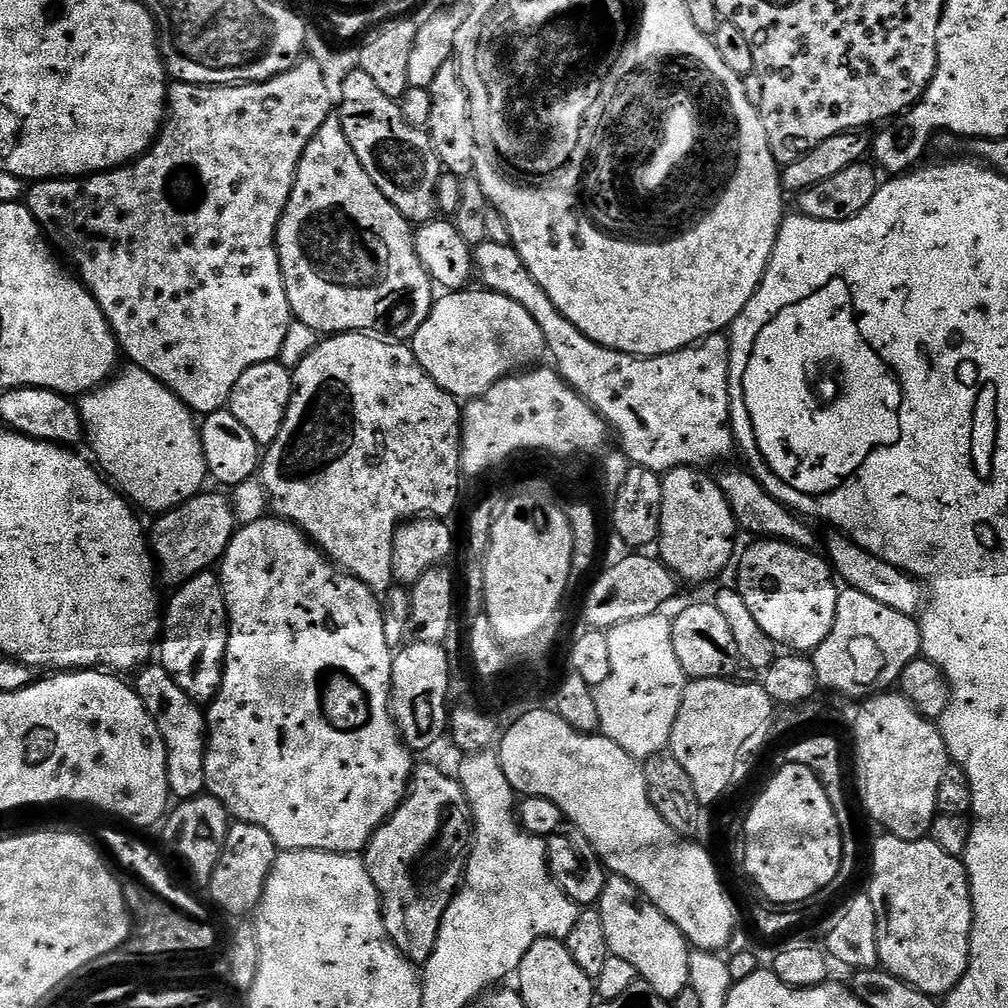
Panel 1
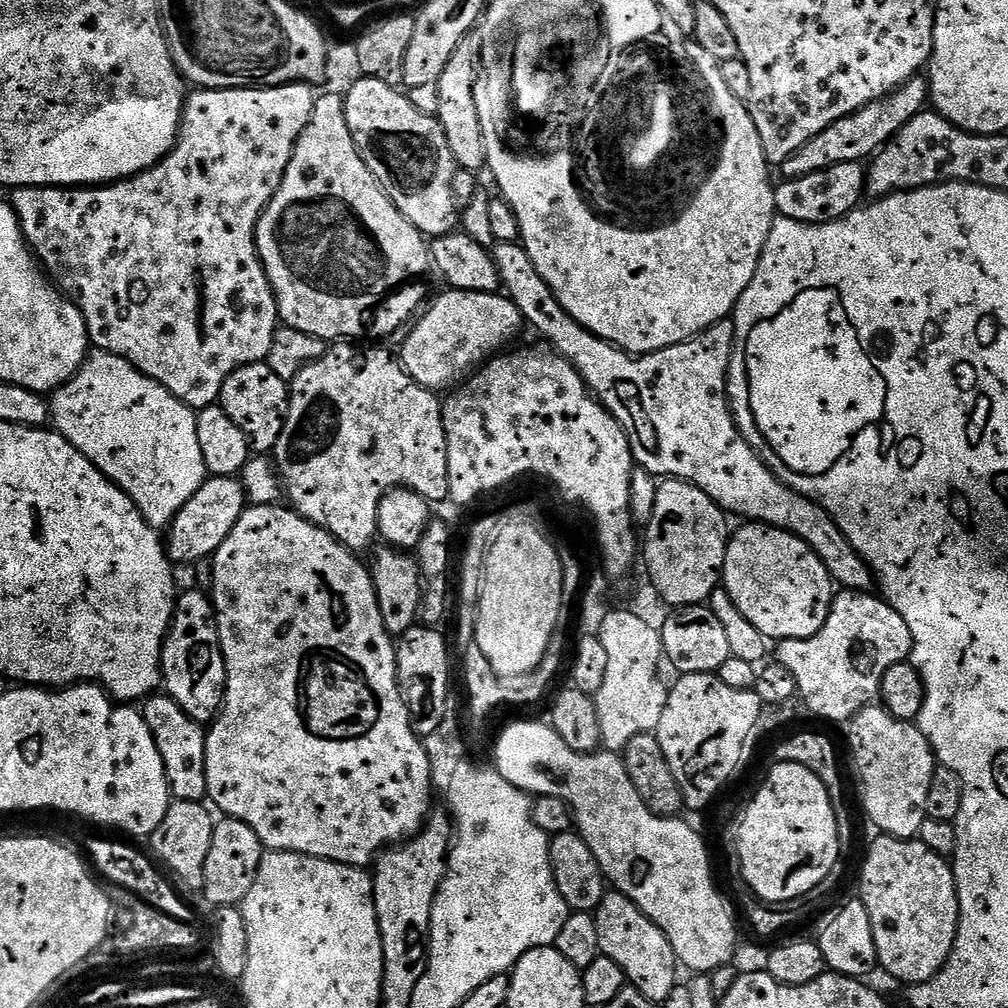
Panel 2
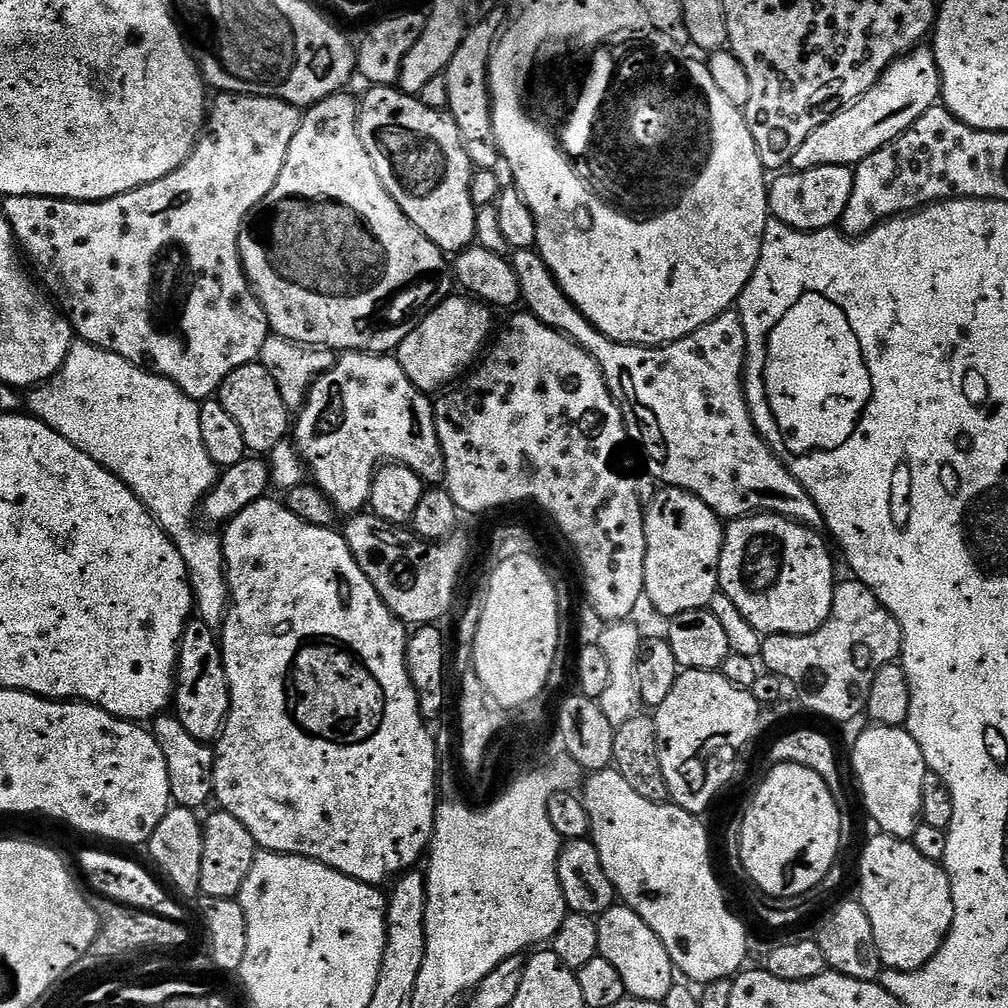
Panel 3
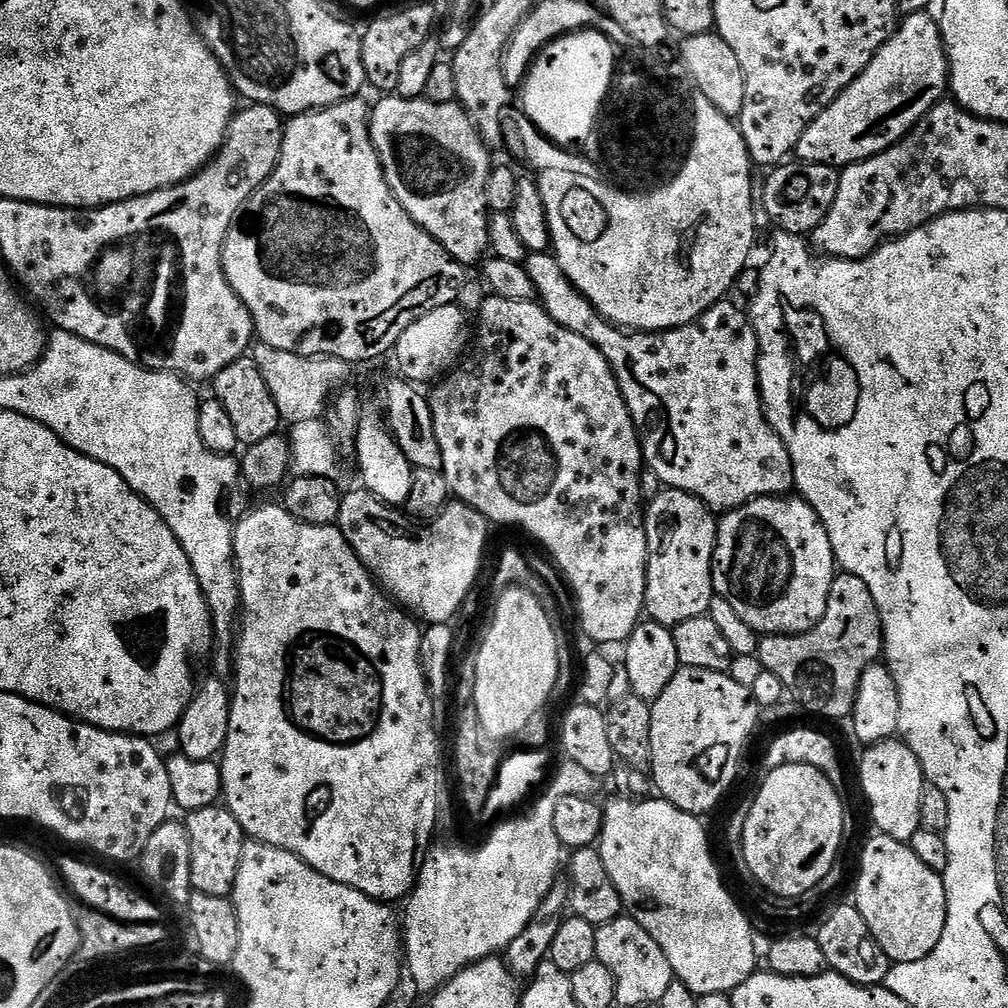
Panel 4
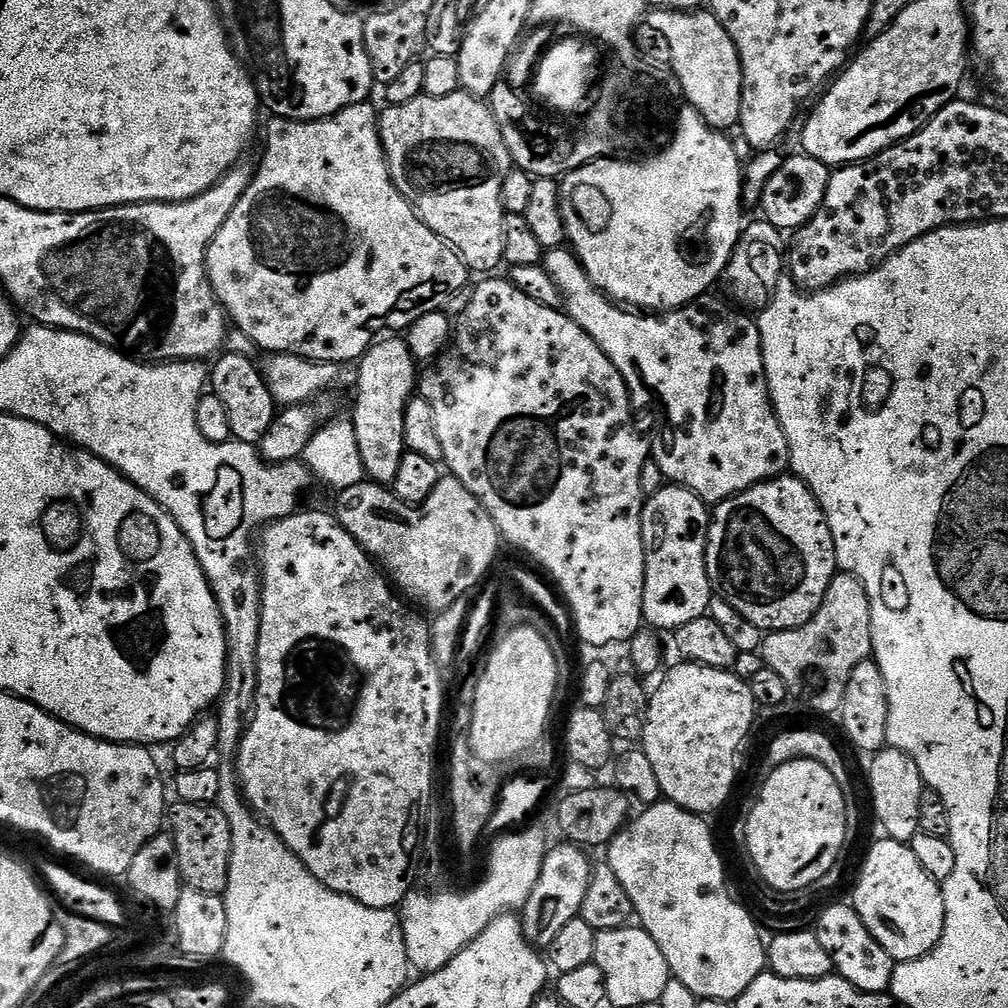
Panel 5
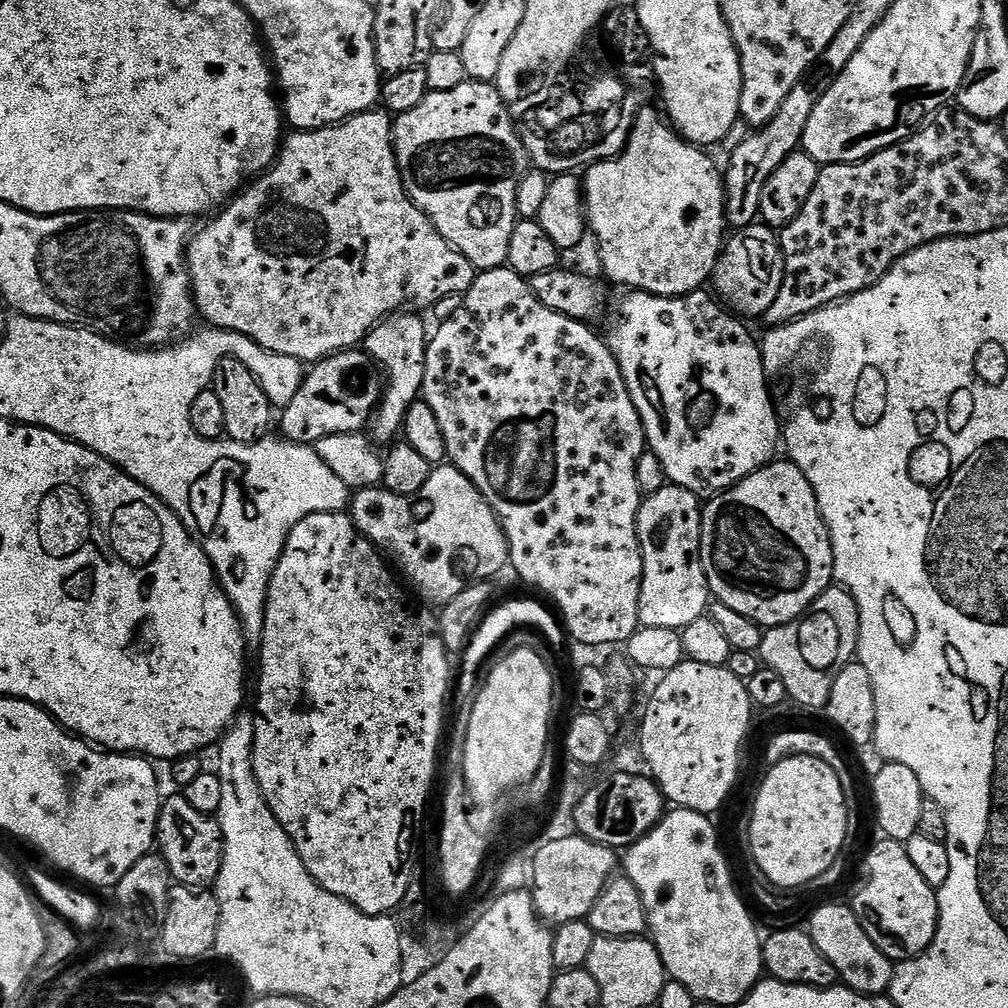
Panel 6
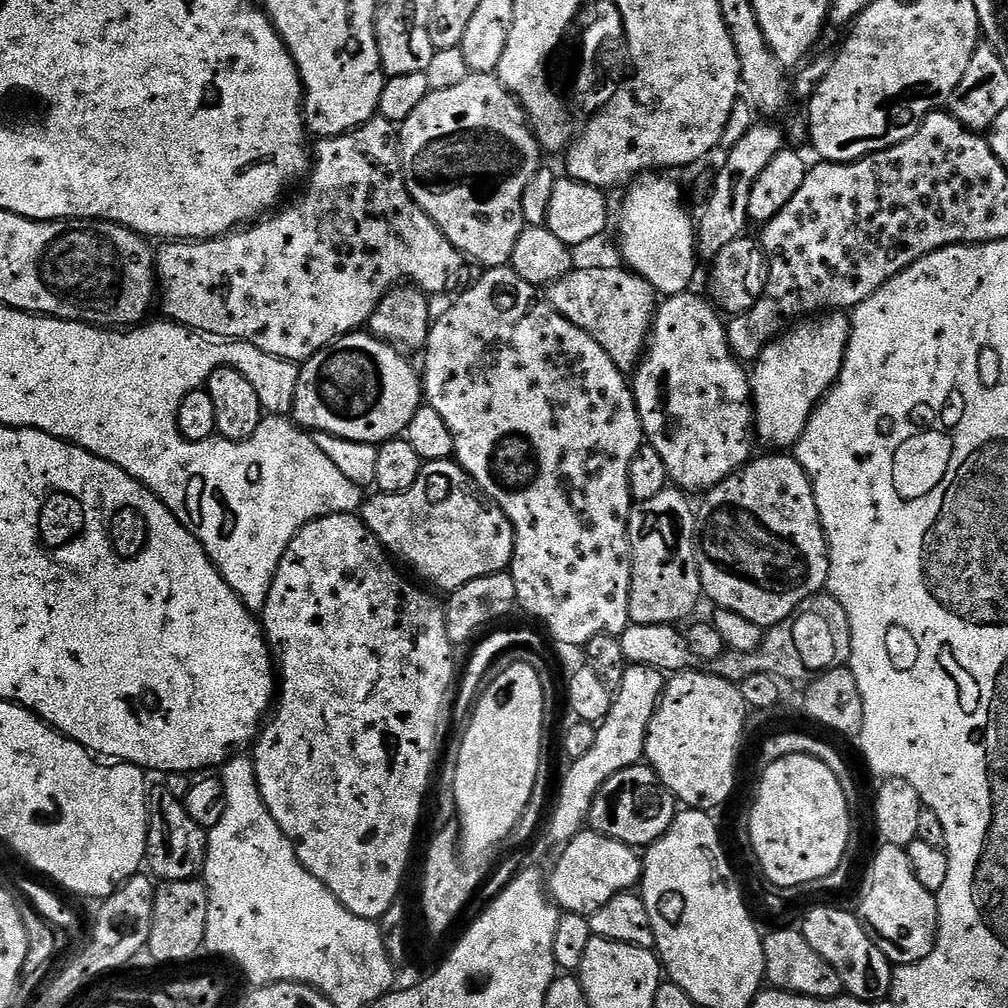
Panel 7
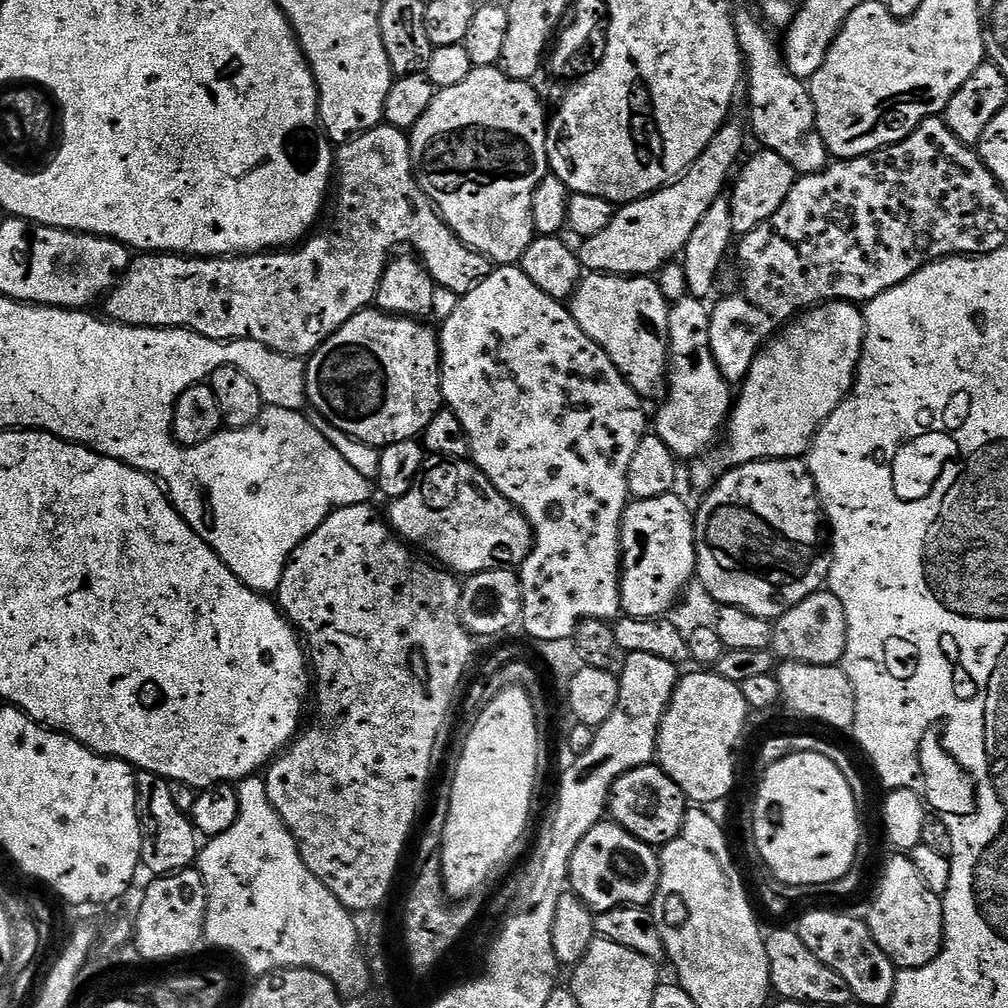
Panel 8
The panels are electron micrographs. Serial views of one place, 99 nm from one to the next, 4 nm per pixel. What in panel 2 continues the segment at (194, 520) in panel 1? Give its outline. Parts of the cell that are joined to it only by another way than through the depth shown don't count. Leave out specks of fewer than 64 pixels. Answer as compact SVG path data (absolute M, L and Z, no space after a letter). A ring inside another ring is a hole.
M212 476L182 506L180 513L174 517L166 532L168 555L177 565L192 564L195 560L207 561L215 556L218 546L230 538L230 530L238 522L238 518L246 507L246 493L243 483L235 476Z

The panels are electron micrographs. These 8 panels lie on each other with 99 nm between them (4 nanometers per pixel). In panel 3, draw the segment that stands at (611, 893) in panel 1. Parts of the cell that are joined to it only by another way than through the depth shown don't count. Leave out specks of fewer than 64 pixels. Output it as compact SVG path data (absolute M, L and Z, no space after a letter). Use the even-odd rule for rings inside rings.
M614 906L606 910L606 914L596 920L596 925L599 956L606 958L606 962L611 962L614 970L618 970L628 996L633 1000L663 1002L672 989L674 969L670 954L666 954L666 946L662 946L658 934L654 934L654 930L650 930L650 926L646 926L646 922L642 922L642 918L638 918L638 914L627 906Z

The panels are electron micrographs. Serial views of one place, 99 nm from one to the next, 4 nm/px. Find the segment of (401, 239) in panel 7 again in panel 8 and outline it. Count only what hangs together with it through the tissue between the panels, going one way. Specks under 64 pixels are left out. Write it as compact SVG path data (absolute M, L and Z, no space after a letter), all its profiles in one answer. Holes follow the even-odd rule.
M381 123L379 128L371 128L364 132L358 138L354 138L349 144L341 144L334 152L334 200L336 196L336 205L332 208L332 217L328 220L328 225L324 229L321 227L315 234L309 235L299 246L289 247L287 250L269 250L266 252L254 252L242 256L186 256L183 254L140 254L129 264L128 269L124 271L123 276L119 277L116 287L108 293L103 301L103 315L109 321L117 324L129 324L135 328L189 328L192 332L200 336L216 340L238 340L252 339L254 342L260 342L274 352L280 352L282 355L307 358L312 355L316 349L330 339L337 330L354 314L363 312L375 301L378 282L386 270L390 257L397 251L396 244L409 244L411 251L419 259L423 260L424 267L432 275L441 289L453 292L453 297L459 298L465 296L474 286L478 286L489 276L494 267L488 257L483 256L481 252L476 252L470 246L466 246L456 237L454 230L450 230L448 223L442 219L436 207L428 201L428 196L420 189L416 181L416 173L412 170L412 145L409 137L399 128L392 128L389 124Z

